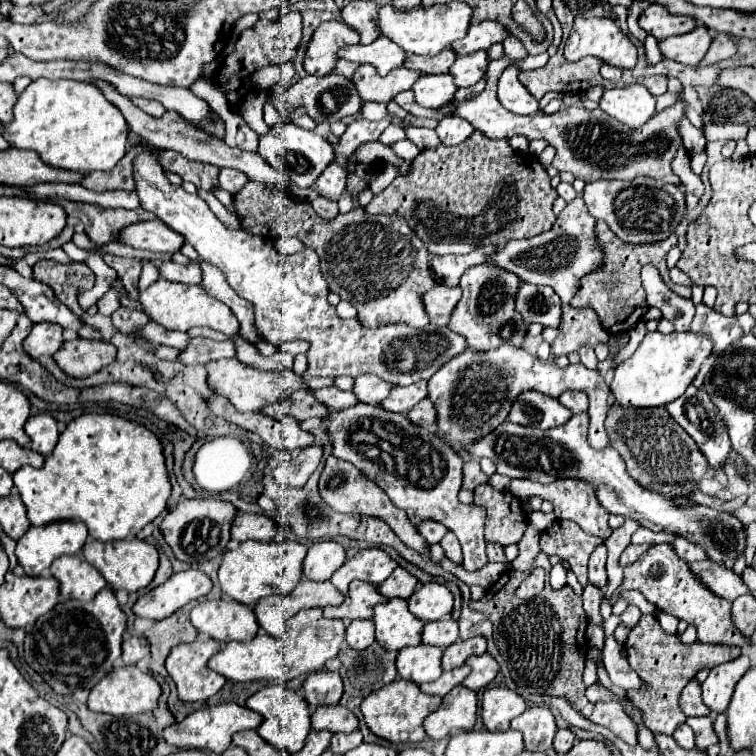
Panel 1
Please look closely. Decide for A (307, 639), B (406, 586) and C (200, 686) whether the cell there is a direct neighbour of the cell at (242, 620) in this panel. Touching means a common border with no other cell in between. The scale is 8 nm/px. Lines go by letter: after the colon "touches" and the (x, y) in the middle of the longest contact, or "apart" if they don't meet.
A: touches (239, 640)
B: apart
C: touches (214, 639)

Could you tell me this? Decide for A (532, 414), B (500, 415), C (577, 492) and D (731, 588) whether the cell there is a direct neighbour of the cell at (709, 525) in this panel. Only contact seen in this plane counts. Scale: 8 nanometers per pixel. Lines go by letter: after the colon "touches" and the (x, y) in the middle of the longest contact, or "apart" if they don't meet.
A: touches (538, 427)
B: touches (587, 439)
C: touches (568, 477)
D: touches (720, 562)

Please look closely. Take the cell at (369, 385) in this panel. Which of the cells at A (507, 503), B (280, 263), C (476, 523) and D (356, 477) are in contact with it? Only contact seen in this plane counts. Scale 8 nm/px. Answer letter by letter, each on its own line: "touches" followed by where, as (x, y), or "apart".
A: apart
B: touches (377, 376)
C: touches (369, 404)
D: apart

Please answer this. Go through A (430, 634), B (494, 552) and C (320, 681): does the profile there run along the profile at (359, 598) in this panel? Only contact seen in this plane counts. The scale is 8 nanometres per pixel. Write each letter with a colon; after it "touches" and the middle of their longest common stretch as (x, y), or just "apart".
A: apart
B: apart
C: apart

